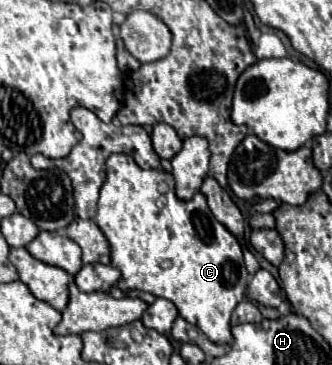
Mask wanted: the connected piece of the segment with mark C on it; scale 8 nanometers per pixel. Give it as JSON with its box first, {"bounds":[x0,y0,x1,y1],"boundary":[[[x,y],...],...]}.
{"bounds":[95,153,249,343],"boundary":[[[115,153],[107,159],[107,181],[101,187],[95,223],[111,245],[111,265],[121,271],[121,279],[117,281],[119,289],[139,289],[155,297],[165,297],[175,303],[183,319],[197,325],[213,343],[229,343],[229,319],[245,295],[249,273],[245,269],[239,239],[213,217],[203,193],[195,193],[193,199],[183,201],[175,195],[171,173],[163,169],[141,169],[133,157]]]}

